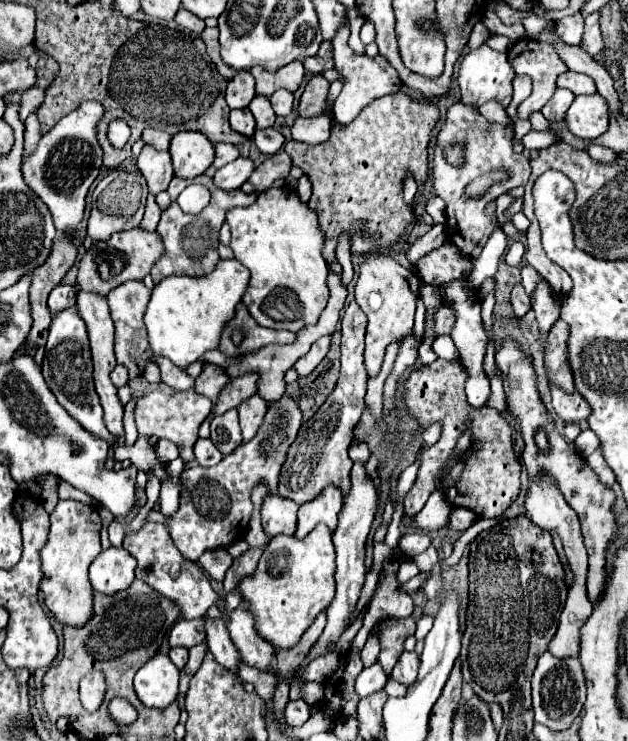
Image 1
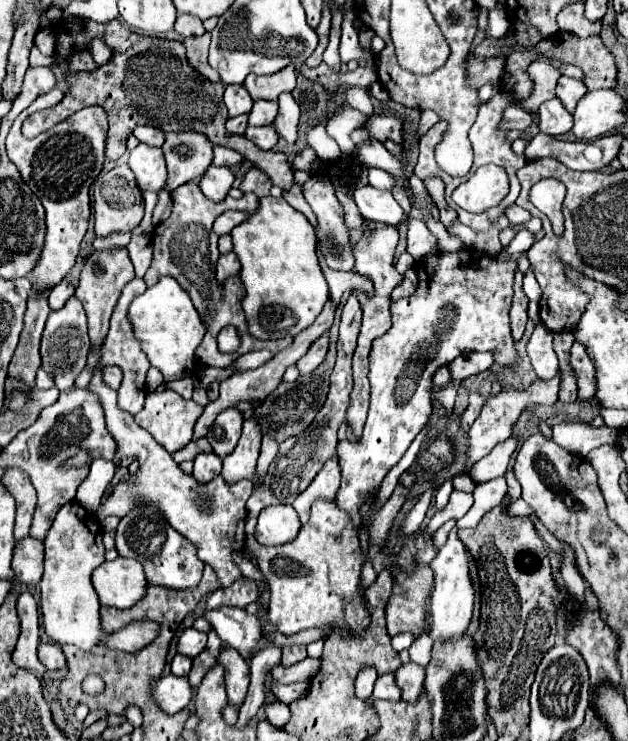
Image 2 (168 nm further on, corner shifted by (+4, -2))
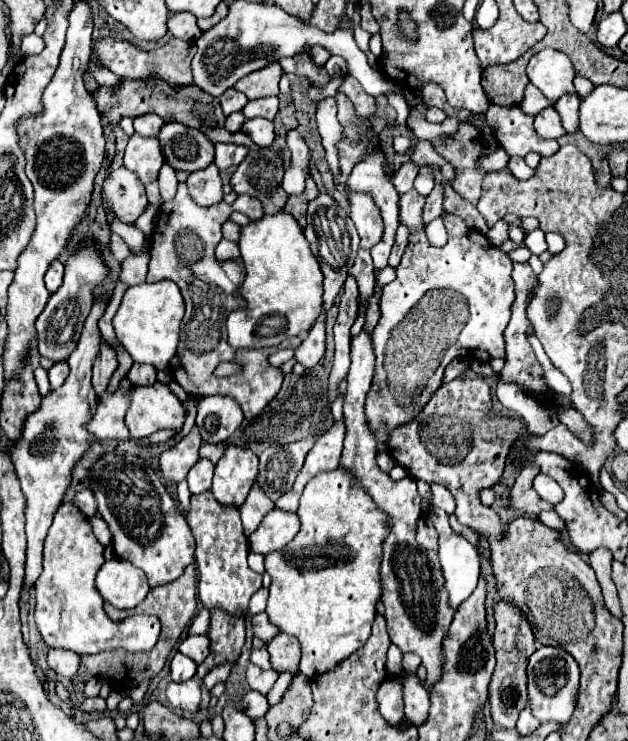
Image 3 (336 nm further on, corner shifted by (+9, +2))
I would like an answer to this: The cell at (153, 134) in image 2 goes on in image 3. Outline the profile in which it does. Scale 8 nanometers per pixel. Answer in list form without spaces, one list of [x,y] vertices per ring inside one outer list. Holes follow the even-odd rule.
[[[148,113],[148,115],[140,115],[134,119],[134,129],[136,133],[144,135],[144,137],[156,137],[160,133],[160,127],[164,125],[164,119],[160,119],[158,115],[154,113]]]

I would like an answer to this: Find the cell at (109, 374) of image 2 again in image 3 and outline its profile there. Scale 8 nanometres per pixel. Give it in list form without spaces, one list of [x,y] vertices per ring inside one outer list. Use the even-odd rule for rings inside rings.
[[[100,343],[100,353],[94,359],[94,369],[92,369],[92,387],[98,395],[102,395],[108,387],[108,381],[112,377],[112,373],[116,371],[118,361],[116,361],[116,353],[112,347],[108,347],[108,343]]]

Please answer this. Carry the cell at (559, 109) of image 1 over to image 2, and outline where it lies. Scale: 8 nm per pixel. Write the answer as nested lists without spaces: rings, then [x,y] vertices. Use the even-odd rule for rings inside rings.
[[[549,99],[539,107],[539,129],[547,135],[561,135],[573,127],[571,113],[561,105],[561,99]]]

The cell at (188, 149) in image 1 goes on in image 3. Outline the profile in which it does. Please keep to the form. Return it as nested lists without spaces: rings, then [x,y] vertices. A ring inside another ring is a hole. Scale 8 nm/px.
[[[170,121],[164,123],[158,139],[166,163],[170,163],[176,171],[194,173],[214,163],[214,143],[196,129]]]

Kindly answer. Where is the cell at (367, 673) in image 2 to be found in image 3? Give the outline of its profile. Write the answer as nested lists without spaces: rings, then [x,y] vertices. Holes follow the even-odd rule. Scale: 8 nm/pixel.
[[[388,677],[378,691],[378,705],[382,717],[390,725],[398,725],[404,719],[404,703],[402,703],[402,679]]]

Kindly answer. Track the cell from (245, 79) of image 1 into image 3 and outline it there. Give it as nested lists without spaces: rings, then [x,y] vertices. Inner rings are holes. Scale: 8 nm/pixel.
[[[228,89],[224,91],[224,95],[220,97],[220,105],[222,105],[222,111],[224,115],[230,115],[234,111],[242,111],[242,107],[248,103],[246,95],[236,91],[236,89]]]

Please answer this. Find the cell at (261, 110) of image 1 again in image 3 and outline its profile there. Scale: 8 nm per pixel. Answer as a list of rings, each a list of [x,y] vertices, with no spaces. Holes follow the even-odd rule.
[[[264,97],[264,99],[248,101],[242,113],[246,119],[254,119],[254,117],[274,119],[274,115],[278,113],[278,97]]]

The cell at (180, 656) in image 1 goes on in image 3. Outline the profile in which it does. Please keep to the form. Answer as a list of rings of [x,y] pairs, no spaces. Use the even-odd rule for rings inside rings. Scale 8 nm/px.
[[[176,653],[174,655],[174,659],[172,659],[172,663],[170,663],[170,669],[172,669],[172,679],[176,681],[176,683],[182,683],[182,681],[188,681],[188,679],[192,679],[194,677],[194,673],[196,673],[196,663],[192,663],[192,659],[188,659],[186,655],[182,655],[182,653]]]

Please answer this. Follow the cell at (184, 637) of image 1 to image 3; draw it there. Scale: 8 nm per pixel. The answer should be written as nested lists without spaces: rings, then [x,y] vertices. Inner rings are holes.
[[[188,635],[180,643],[180,653],[190,657],[194,663],[202,663],[208,655],[208,647],[210,647],[210,639],[206,635]]]

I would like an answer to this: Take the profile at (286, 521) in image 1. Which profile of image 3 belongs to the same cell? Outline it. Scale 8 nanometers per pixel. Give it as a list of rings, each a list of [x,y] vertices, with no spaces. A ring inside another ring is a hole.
[[[272,509],[260,523],[260,527],[248,537],[250,551],[268,555],[286,547],[300,531],[300,521],[296,513]]]

